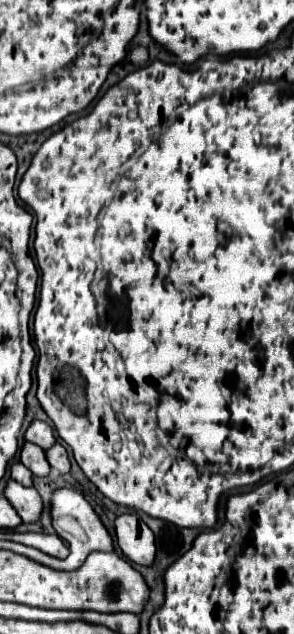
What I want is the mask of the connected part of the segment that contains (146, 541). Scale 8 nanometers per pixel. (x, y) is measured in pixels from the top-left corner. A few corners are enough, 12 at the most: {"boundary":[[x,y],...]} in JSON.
{"boundary":[[138,515],[114,521],[124,555],[154,565],[154,533]]}

